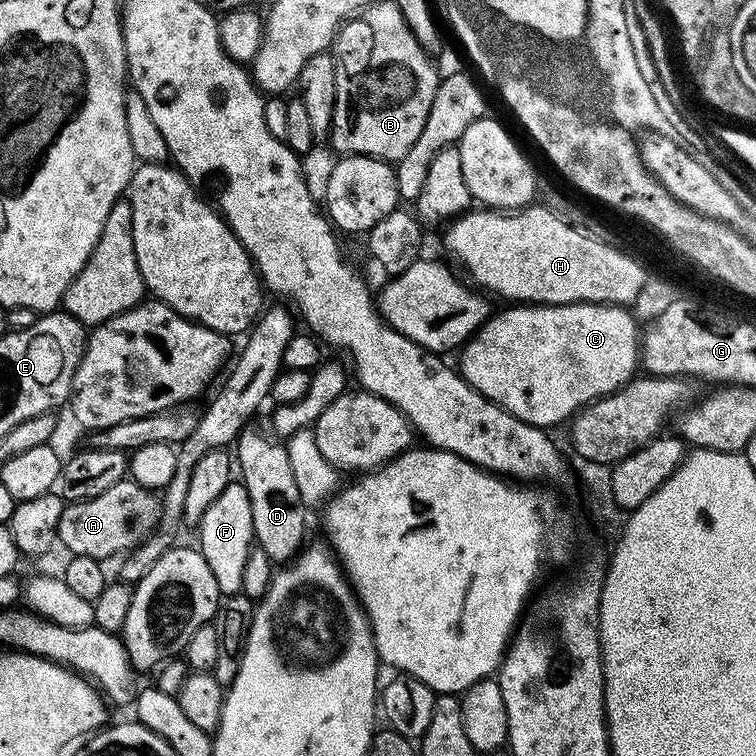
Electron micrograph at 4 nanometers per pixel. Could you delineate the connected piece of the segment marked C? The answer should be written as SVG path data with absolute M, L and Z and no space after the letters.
M558 304L555 306L508 306L505 312L497 316L489 315L484 323L476 329L474 335L463 345L464 357L458 363L459 371L472 387L479 390L480 395L505 408L511 416L517 416L522 422L532 424L536 428L552 430L555 424L560 424L568 415L579 413L584 405L592 403L597 398L603 398L624 387L633 379L635 368L638 368L638 327L633 313L627 307L614 304Z

